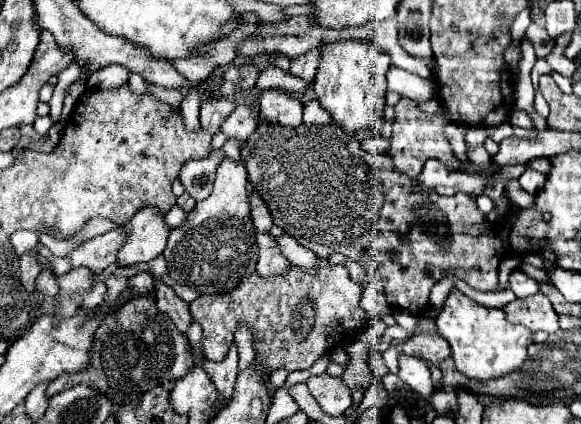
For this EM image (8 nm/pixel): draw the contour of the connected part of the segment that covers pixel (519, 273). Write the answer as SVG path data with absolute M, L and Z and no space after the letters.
M518 268L510 274L510 290L518 298L528 298L528 296L540 292L540 284L534 278L530 278L528 274L524 274L522 269Z

